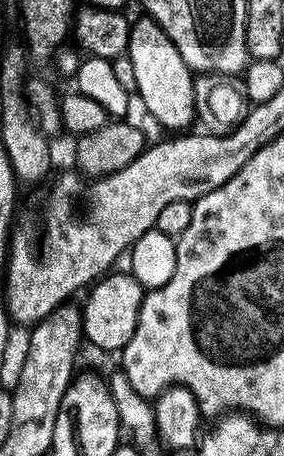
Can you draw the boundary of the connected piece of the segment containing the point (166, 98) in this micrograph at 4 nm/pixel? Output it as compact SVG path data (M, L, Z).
M141 17L129 28L129 50L127 52L132 67L135 69L136 94L141 95L141 103L149 110L149 115L169 133L181 133L195 119L193 110L194 72L179 57L179 49L167 37L165 30L153 19Z

